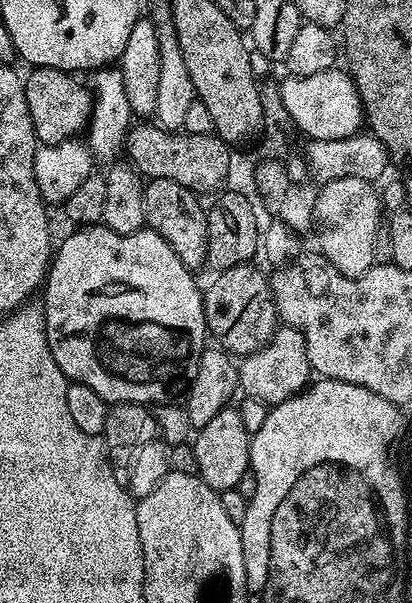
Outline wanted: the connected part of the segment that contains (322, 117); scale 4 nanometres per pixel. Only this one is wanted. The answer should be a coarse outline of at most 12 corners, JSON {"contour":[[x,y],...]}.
{"contour":[[346,69],[287,76],[290,121],[310,141],[345,140],[365,122]]}

